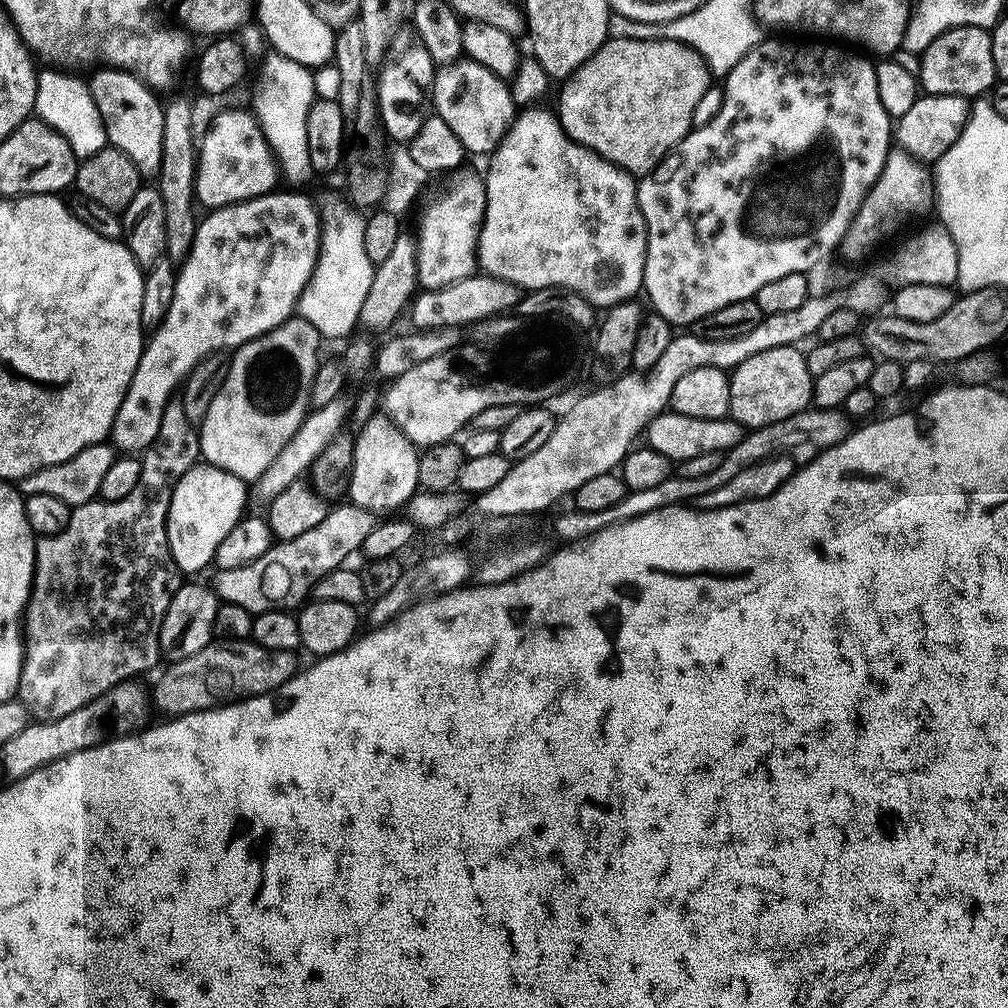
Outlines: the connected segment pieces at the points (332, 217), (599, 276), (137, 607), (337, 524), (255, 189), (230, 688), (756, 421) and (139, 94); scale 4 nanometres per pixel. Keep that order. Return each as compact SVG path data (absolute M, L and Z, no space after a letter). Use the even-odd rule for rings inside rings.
M324 192L318 199L320 255L316 257L316 269L302 290L298 305L299 319L310 322L321 337L328 339L329 336L332 340L350 335L352 327L360 324L362 302L366 302L366 294L370 294L374 271L370 258L366 258L365 217L349 204L336 192Z
M532 108L529 112L521 111L513 119L512 127L504 135L495 152L491 153L492 165L486 171L486 194L488 205L484 211L484 225L480 228L480 246L478 264L487 275L497 276L511 284L517 284L522 290L567 290L577 292L596 310L607 310L624 300L631 300L641 291L644 282L644 259L648 249L648 231L644 225L644 215L640 213L640 203L636 200L637 181L622 169L608 160L602 159L597 152L583 148L577 140L571 140L564 132L559 119L540 108Z
M173 398L168 401L166 410L162 410L162 422L158 426L156 441L146 449L140 460L142 474L138 478L138 486L134 486L134 490L130 490L130 494L126 494L126 498L121 500L105 502L97 498L90 501L89 504L71 509L69 524L64 531L53 536L41 536L37 539L36 565L32 567L32 591L28 593L28 602L24 605L22 617L24 660L20 663L20 686L18 689L18 699L33 721L43 722L66 718L66 714L74 714L74 710L86 707L92 700L106 695L116 684L140 678L143 672L148 672L156 663L161 663L160 627L166 618L166 610L182 583L182 573L176 567L176 562L168 545L170 498L174 494L174 486L180 481L182 474L186 474L191 468L196 467L200 459L200 434L197 425L192 424L190 418L186 418L186 410L182 410L180 399Z
M340 502L333 510L325 511L322 522L298 538L273 543L254 562L237 568L221 568L210 581L210 587L225 604L242 606L250 613L270 610L296 610L309 599L312 587L326 574L345 563L347 556L357 555L366 534L378 523L375 512L368 512L351 502ZM345 503L345 504L344 504ZM337 507L337 508L336 508Z
M251 111L248 112L220 112L216 116L216 121L208 128L208 133L204 136L204 141L201 139L198 144L198 169L196 173L196 188L194 191L195 197L202 203L206 204L206 208L215 210L217 208L225 208L228 204L236 204L240 200L252 200L256 196L266 196L269 192L277 187L278 181L278 165L273 157L272 149L268 147L268 140L264 137L264 132L261 131L260 125L256 123L256 117Z
M251 639L233 640L230 646L225 646L220 642L213 642L207 648L198 650L190 658L182 658L167 665L168 669L160 676L160 681L156 684L156 689L151 689L150 696L164 712L169 712L169 717L184 716L187 712L205 712L211 708L222 708L226 704L249 700L255 696L266 696L275 694L290 678L294 678L296 673L301 671L299 655L296 652L286 650L266 650L262 646L252 643Z
M778 346L774 350L762 350L737 368L731 369L728 389L731 419L743 424L745 429L761 428L774 422L782 422L804 411L812 404L814 377L806 366L806 355L796 346Z
M100 70L90 80L92 101L98 106L98 114L108 135L108 144L122 150L130 162L140 171L141 177L155 177L162 162L162 130L164 111L156 101L157 96L138 76L123 70Z

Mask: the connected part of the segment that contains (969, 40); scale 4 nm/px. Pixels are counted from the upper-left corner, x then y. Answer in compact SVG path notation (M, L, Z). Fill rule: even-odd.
M973 24L961 28L947 28L941 36L934 38L934 42L930 42L930 46L926 46L924 52L919 53L918 60L918 83L929 96L980 98L998 80L994 66L992 33L989 29L979 28Z

